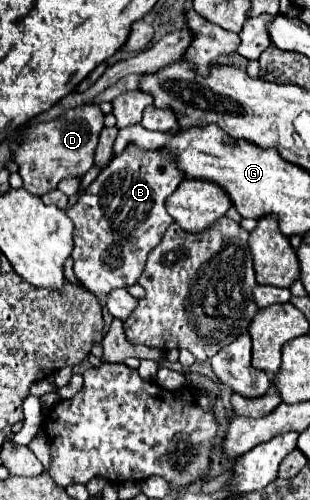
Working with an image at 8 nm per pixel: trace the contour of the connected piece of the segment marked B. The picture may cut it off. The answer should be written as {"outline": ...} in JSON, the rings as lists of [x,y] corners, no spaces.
{"outline":[[[130,145],[114,157],[84,195],[66,209],[74,221],[74,275],[104,305],[104,295],[114,287],[134,285],[144,271],[148,253],[162,241],[166,229],[174,223],[166,213],[164,201],[182,181],[178,169],[162,157],[162,151],[144,151]]]}

